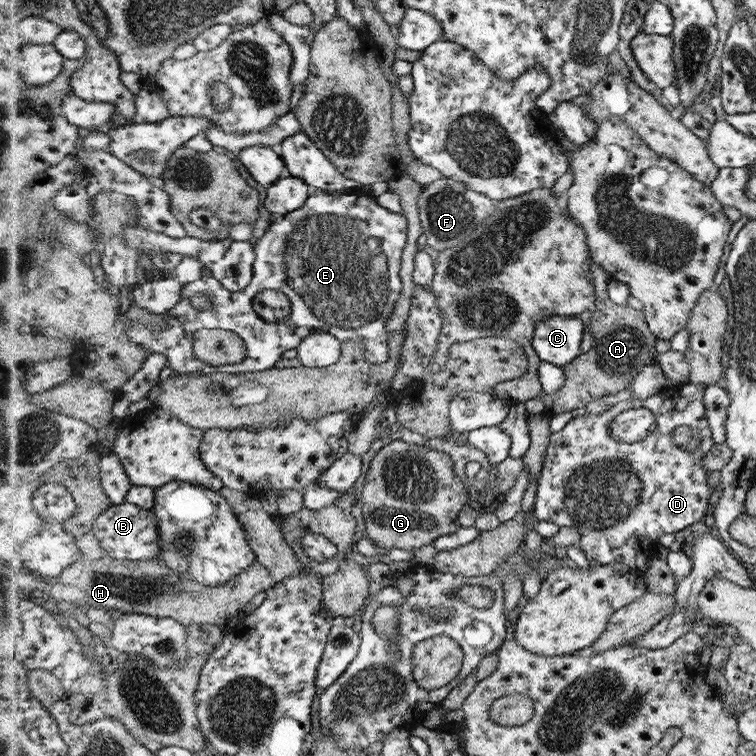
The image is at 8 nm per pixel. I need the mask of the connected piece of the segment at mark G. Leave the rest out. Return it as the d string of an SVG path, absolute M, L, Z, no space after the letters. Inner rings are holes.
M395 439L381 447L370 462L363 481L360 502L362 502L362 518L367 538L385 551L393 548L418 550L422 546L432 544L439 536L452 534L460 528L458 514L468 500L466 486L454 478L454 468L449 454L443 451L428 450L418 443L408 443Z

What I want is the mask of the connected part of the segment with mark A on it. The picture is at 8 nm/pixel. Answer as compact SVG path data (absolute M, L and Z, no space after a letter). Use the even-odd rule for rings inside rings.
M593 261L591 276L595 277L596 308L590 311L590 330L592 336L596 332L596 344L586 354L581 354L563 367L565 381L556 392L541 394L546 411L552 415L572 412L604 394L624 391L631 386L645 366L656 363L655 348L659 338L648 328L643 311L612 301L607 293L612 274Z

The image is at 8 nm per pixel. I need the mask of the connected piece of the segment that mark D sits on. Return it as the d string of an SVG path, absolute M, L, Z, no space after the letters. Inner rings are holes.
M684 383L658 392L646 400L632 398L612 405L607 411L597 415L584 413L568 421L558 432L553 432L545 452L545 462L537 482L536 498L533 513L540 520L554 522L562 527L574 527L581 533L578 547L586 554L591 563L608 565L616 562L636 567L640 572L646 570L651 562L651 554L655 551L658 538L662 534L676 534L686 530L686 526L694 525L704 518L704 512L710 504L712 488L708 484L708 472L702 466L703 458L715 443L705 415L703 384ZM644 407L650 409L657 418L657 428L644 440L626 444L615 440L609 434L611 422L628 409ZM676 426L692 426L702 430L702 446L688 454L676 448L670 440L670 432Z

